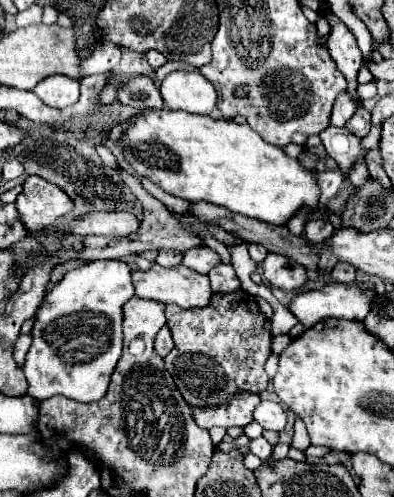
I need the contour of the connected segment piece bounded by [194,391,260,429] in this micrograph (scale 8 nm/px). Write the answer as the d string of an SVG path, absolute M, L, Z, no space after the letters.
M242 391L236 397L232 397L224 407L218 407L212 411L194 411L194 419L204 429L210 429L210 427L228 429L234 425L244 427L244 425L254 421L252 411L256 409L258 403L260 403L258 395Z

